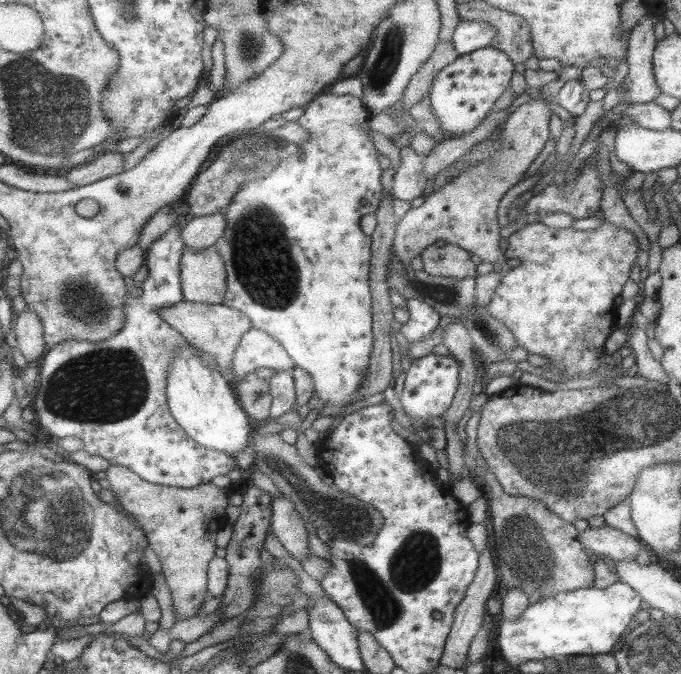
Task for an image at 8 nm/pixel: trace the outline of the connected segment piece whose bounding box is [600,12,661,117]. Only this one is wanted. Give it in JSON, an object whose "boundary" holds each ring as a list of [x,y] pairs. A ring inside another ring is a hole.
{"boundary":[[[648,12],[644,20],[640,21],[629,34],[628,39],[628,76],[624,81],[624,90],[612,92],[604,97],[603,117],[618,101],[634,103],[653,102],[660,93],[654,77],[654,50],[657,43],[654,35],[654,17]]]}

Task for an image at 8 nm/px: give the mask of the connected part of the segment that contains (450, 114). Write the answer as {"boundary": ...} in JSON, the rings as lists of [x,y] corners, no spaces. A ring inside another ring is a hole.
{"boundary":[[[492,47],[479,48],[464,56],[459,55],[452,64],[442,68],[429,90],[433,115],[448,139],[460,138],[472,132],[489,115],[500,96],[513,86],[516,65],[500,50]]]}

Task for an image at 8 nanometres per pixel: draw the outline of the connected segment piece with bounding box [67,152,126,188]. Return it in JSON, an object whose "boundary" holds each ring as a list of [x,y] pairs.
{"boundary":[[[106,152],[91,159],[85,164],[79,165],[76,170],[67,174],[67,178],[75,184],[75,187],[88,186],[99,180],[120,173],[124,166],[124,155],[122,153]]]}

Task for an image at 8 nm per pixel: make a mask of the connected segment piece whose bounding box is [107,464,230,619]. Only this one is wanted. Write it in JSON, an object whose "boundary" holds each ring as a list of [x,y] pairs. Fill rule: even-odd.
{"boundary":[[[113,464],[107,470],[107,479],[111,484],[114,495],[122,502],[124,508],[130,511],[140,521],[141,526],[150,538],[152,548],[159,556],[164,572],[172,587],[177,612],[184,619],[199,616],[204,602],[210,596],[209,570],[210,562],[218,557],[218,534],[226,524],[226,510],[230,506],[228,490],[216,484],[202,484],[198,488],[180,488],[162,484],[153,484],[142,478],[134,470],[122,464]]]}

